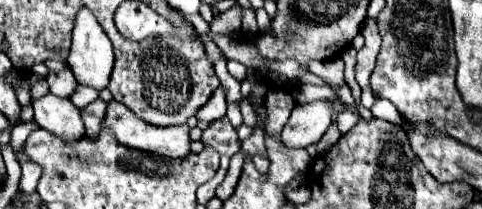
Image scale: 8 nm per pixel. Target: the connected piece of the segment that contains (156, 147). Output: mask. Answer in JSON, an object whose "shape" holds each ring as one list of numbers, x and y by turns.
{"shape":[[111,100,107,110,105,110,105,118,103,118,103,124,111,130,111,134,115,134,117,142,121,146,131,146,135,150,147,150,147,152,153,152,153,154,163,154,163,156,169,156,169,158,181,158,181,156,187,156,189,154,189,126,183,124,183,126,165,126,165,128,157,128,157,126,151,126,147,122,143,122,141,118,137,118,129,108,121,106,119,102]]}

